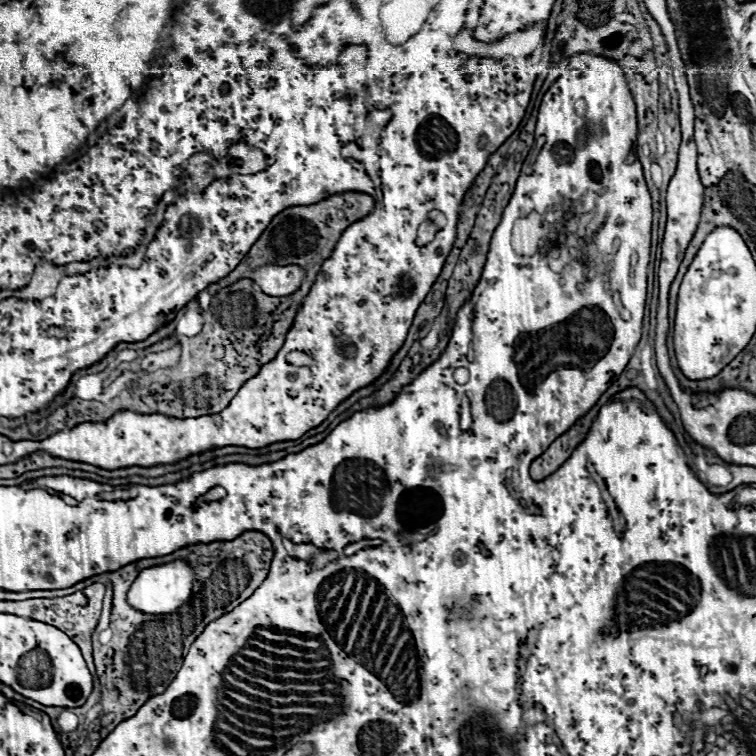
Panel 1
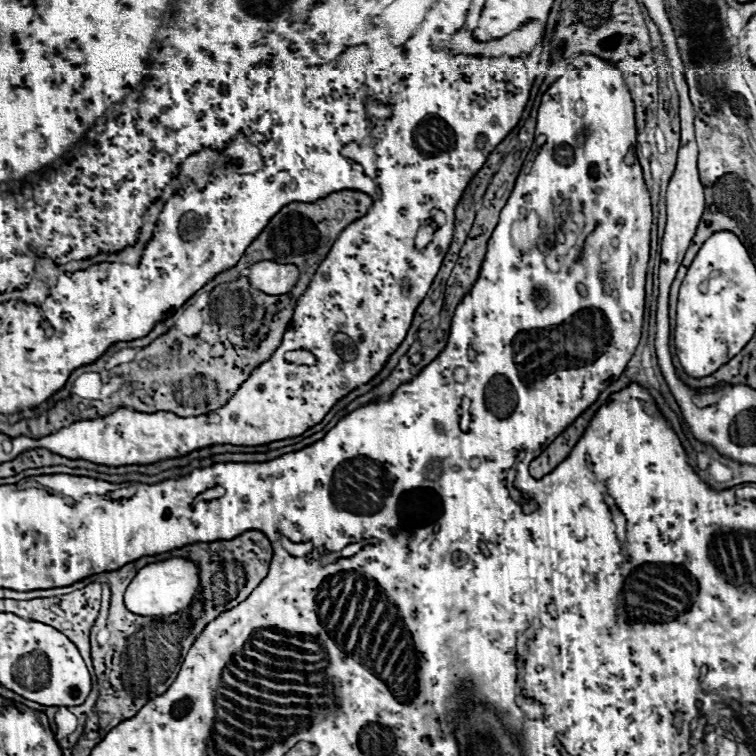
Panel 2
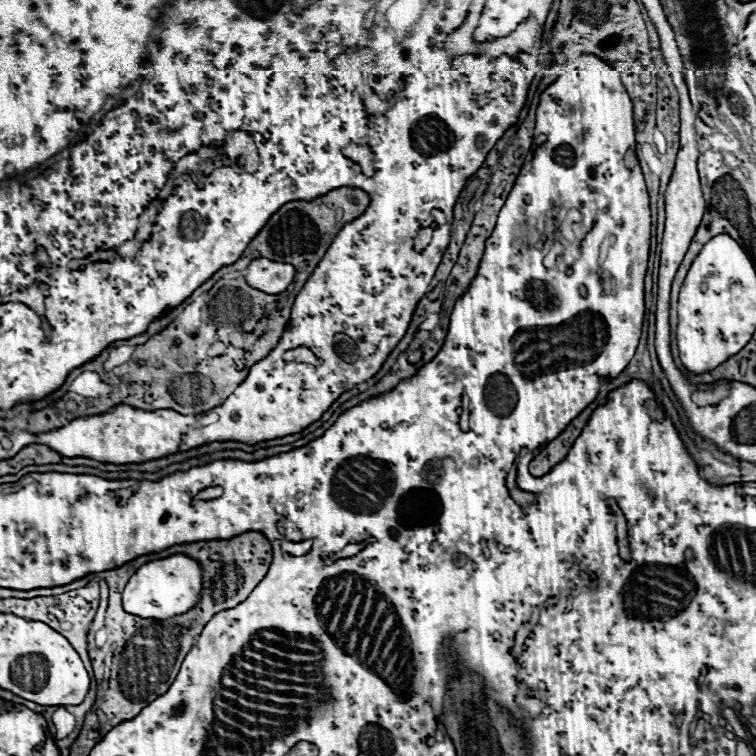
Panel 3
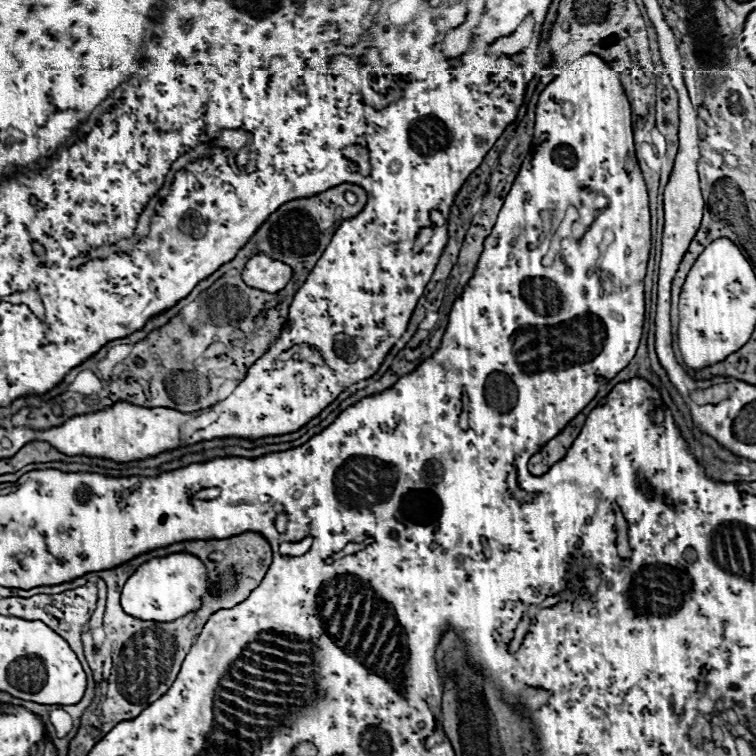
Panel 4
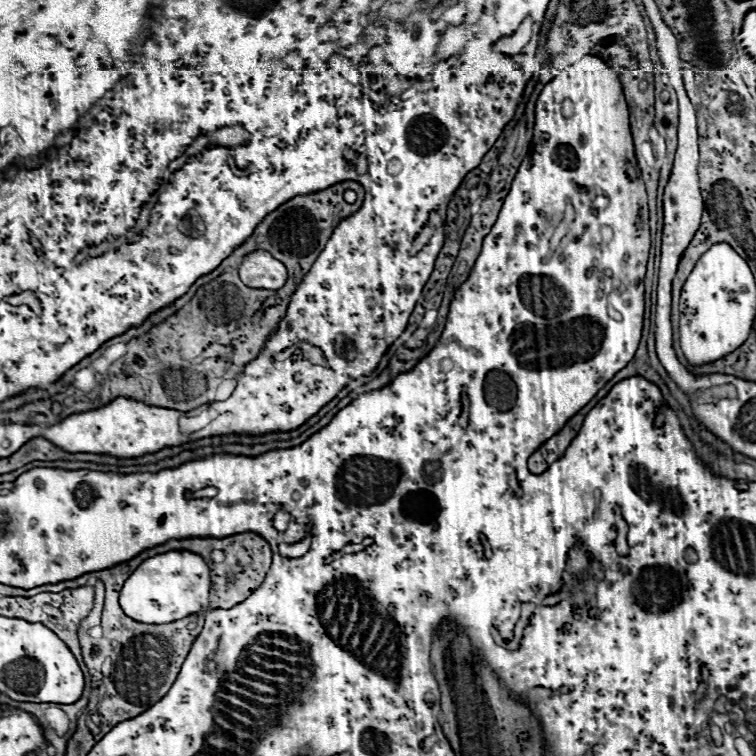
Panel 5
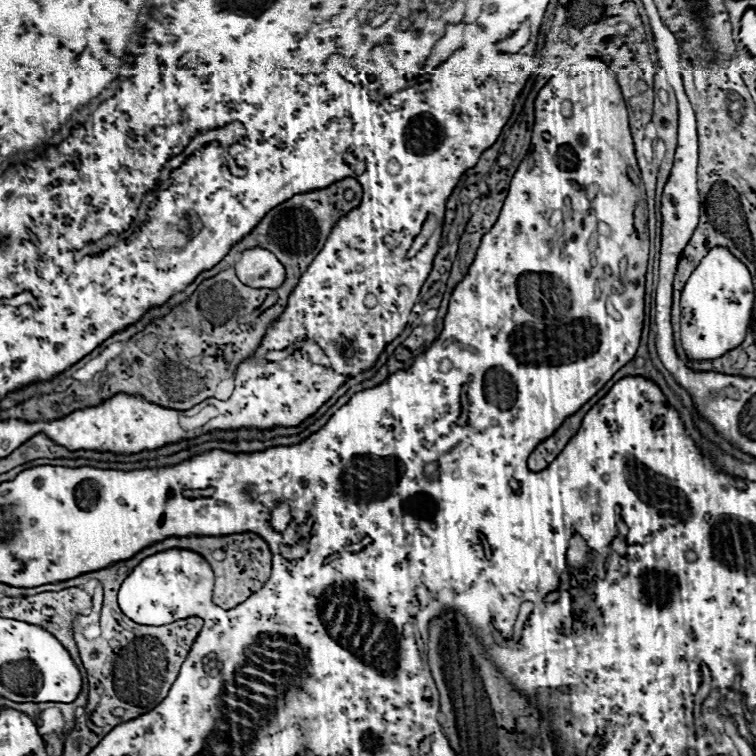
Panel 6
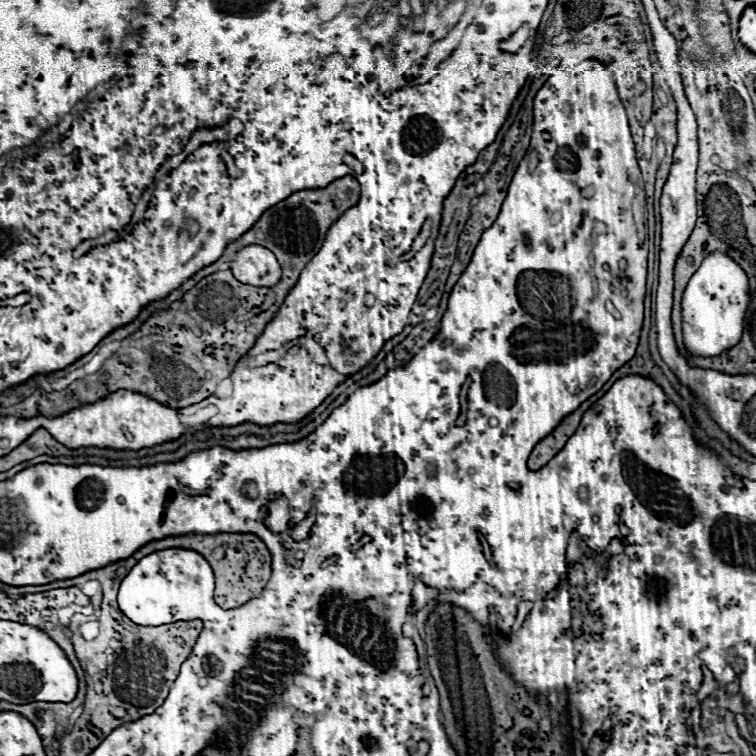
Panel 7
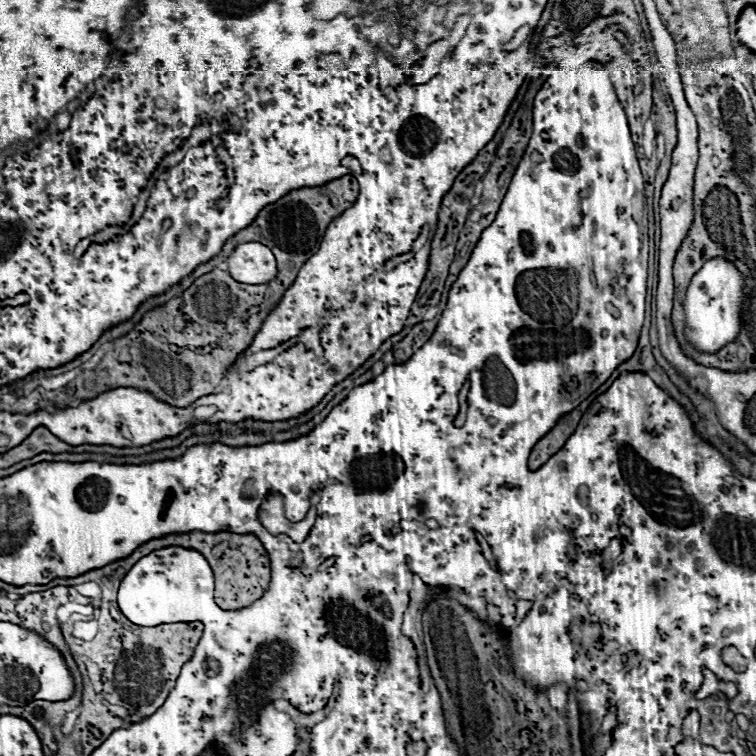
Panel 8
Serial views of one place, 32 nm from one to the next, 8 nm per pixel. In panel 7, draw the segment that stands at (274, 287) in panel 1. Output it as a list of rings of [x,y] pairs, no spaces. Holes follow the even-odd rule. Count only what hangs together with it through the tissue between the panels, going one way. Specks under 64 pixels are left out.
[[[246,246],[238,252],[236,260],[232,262],[234,276],[250,286],[276,286],[282,278],[282,268],[272,252],[264,246]]]

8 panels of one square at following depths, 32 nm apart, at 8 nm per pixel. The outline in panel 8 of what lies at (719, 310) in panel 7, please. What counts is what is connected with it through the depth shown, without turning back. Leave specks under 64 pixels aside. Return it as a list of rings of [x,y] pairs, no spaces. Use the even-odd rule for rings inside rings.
[[[710,258],[692,276],[684,298],[686,340],[698,352],[718,352],[722,346],[736,342],[744,310],[744,278],[726,258]]]

